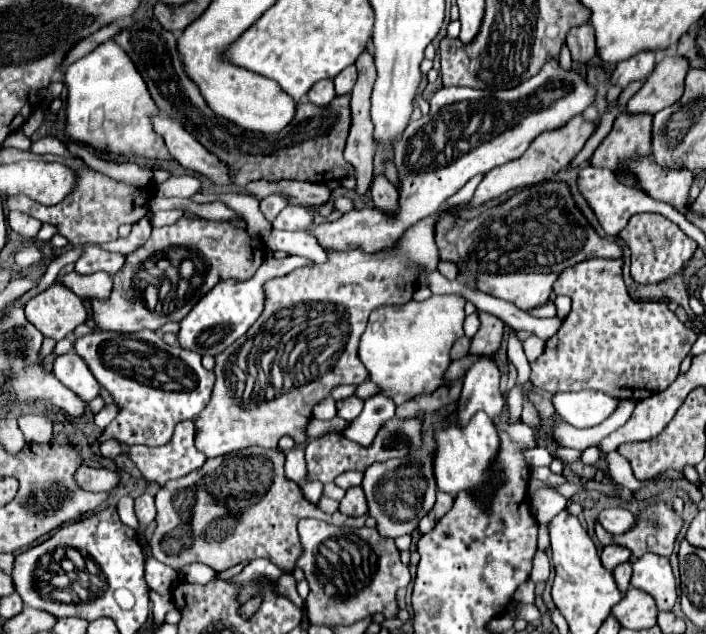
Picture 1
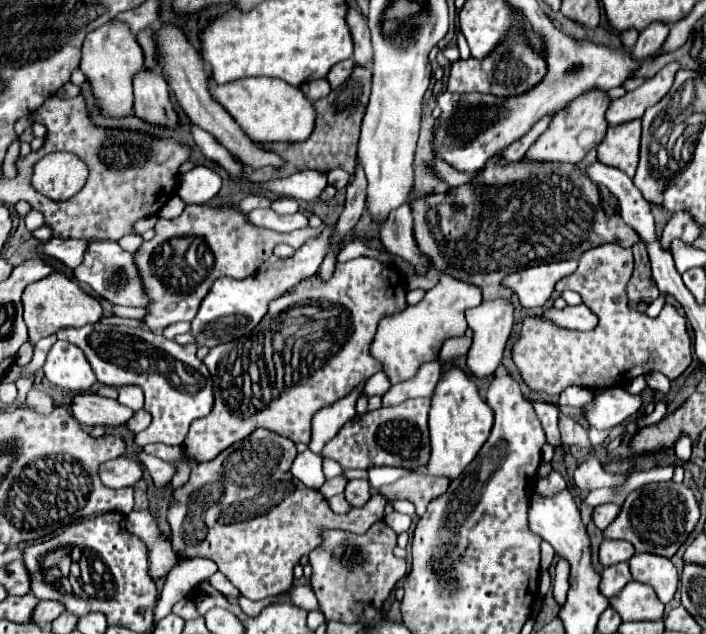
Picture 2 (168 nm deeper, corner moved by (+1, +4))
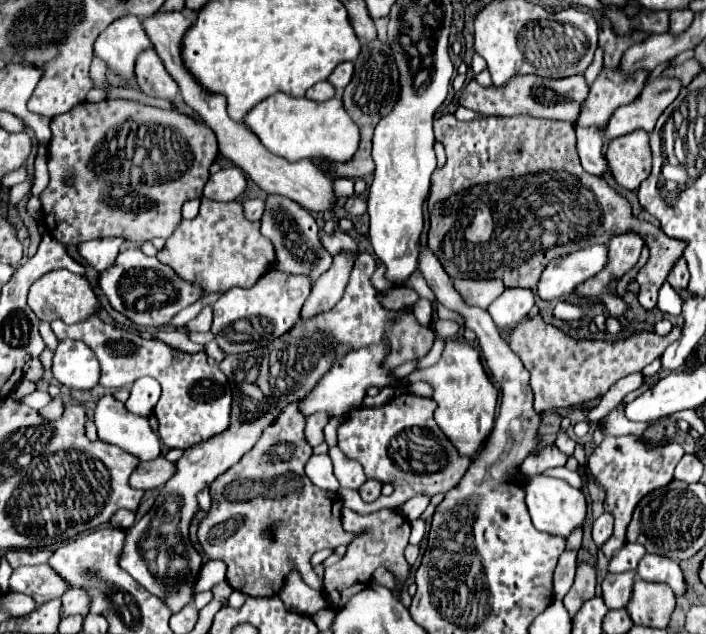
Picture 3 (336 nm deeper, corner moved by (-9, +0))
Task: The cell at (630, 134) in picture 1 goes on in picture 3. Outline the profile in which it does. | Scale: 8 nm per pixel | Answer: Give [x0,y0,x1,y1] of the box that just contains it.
[606,130,652,190]

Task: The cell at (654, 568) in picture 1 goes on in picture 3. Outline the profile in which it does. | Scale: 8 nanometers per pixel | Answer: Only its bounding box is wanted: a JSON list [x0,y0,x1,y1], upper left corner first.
[638,554,684,596]

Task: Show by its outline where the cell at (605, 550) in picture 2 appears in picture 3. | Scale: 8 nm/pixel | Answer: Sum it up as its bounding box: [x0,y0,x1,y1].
[608,542,646,574]

